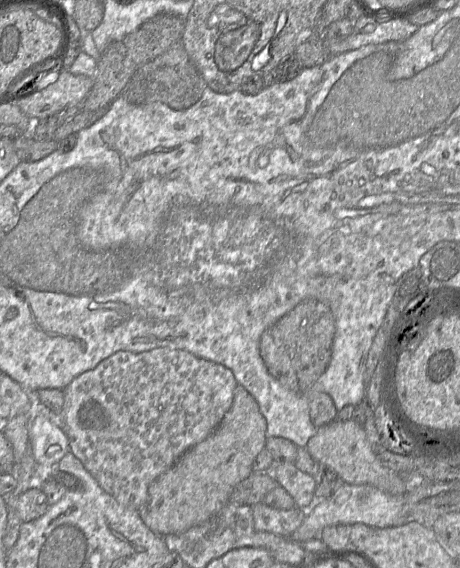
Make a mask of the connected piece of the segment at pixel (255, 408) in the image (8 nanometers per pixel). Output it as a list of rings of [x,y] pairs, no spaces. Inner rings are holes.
[[[238,384],[233,404],[215,431],[151,483],[148,499],[138,510],[140,517],[160,536],[182,533],[209,521],[229,503],[234,488],[253,473],[253,463],[265,449],[266,440],[267,422],[259,404]]]

